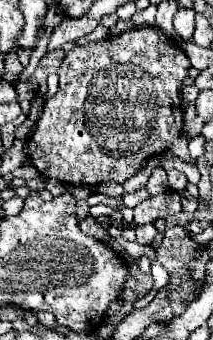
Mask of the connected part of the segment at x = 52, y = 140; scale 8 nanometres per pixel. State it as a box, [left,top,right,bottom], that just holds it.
[26,28,190,186]

